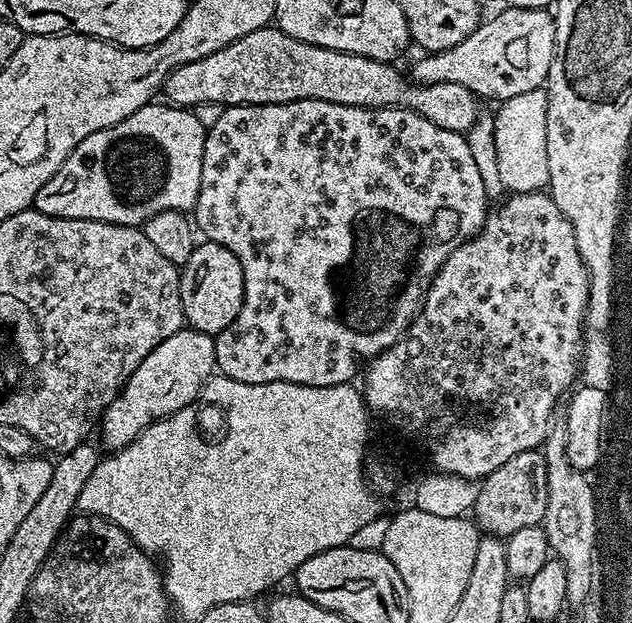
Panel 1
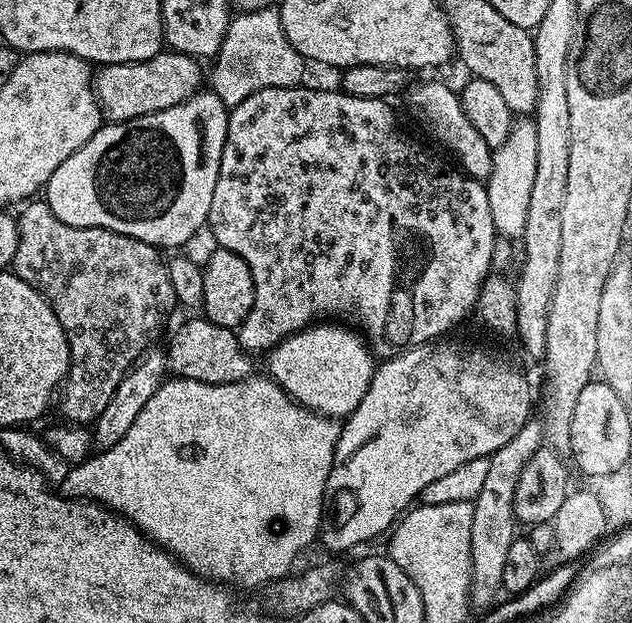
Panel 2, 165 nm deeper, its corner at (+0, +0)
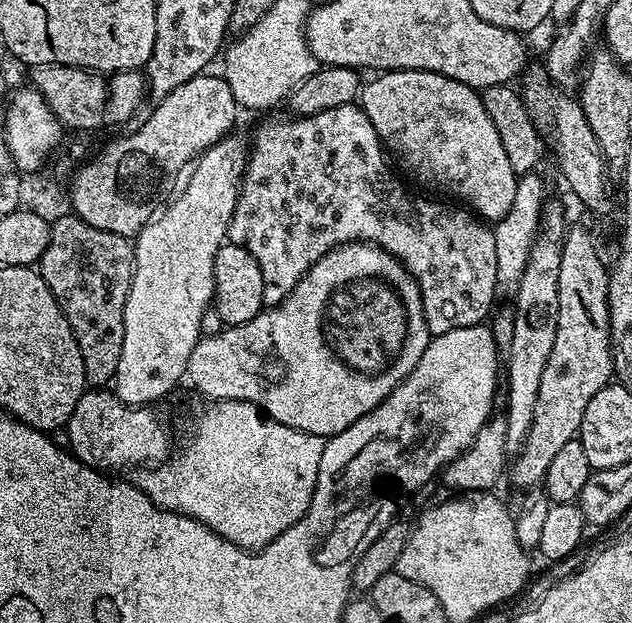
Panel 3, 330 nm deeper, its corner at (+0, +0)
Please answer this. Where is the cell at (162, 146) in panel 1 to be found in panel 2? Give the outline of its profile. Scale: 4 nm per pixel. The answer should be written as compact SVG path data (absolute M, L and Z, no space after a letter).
M201 90L190 99L170 106L170 110L158 110L117 124L105 123L90 142L74 150L74 154L54 170L46 185L50 210L66 222L66 226L109 228L161 250L186 243L208 223L214 182L218 182L218 166L222 166L222 146L226 146L229 111L218 94Z

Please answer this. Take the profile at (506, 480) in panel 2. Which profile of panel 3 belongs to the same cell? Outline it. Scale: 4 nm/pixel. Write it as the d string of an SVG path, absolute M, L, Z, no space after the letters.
M569 227L564 233L562 266L558 270L558 334L554 334L554 350L550 350L546 370L542 370L542 382L538 386L538 402L534 402L534 422L530 422L530 434L526 434L526 442L510 464L510 476L512 472L512 480L520 490L533 488L543 481L546 470L550 470L550 461L558 454L558 450L562 450L566 442L577 439L582 426L582 414L586 414L590 398L594 398L594 394L598 394L598 390L605 388L613 379L612 335L608 317L609 275L609 265L604 265L603 258L596 253L595 238L584 228Z

